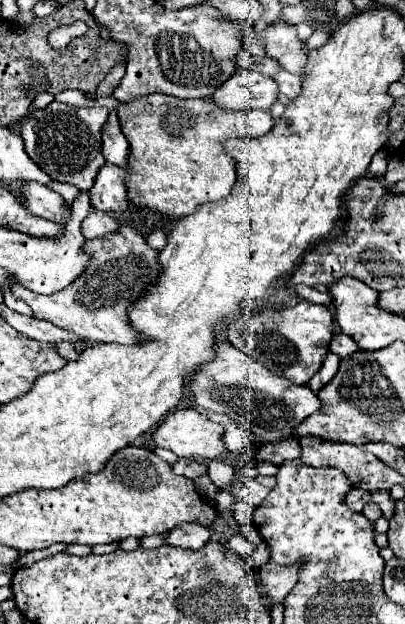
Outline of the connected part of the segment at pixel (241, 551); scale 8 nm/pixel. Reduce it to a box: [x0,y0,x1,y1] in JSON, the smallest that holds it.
[228,535,254,557]

